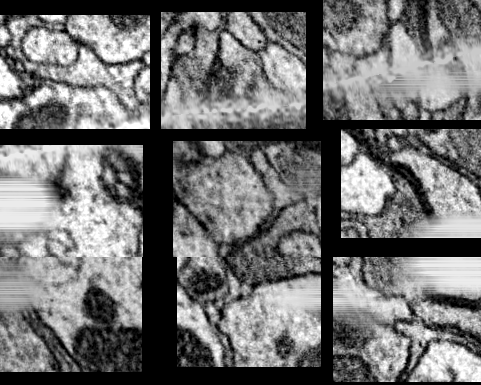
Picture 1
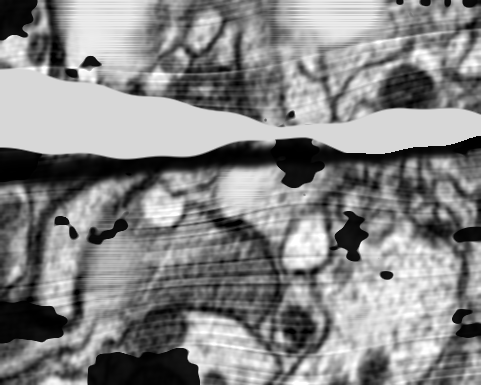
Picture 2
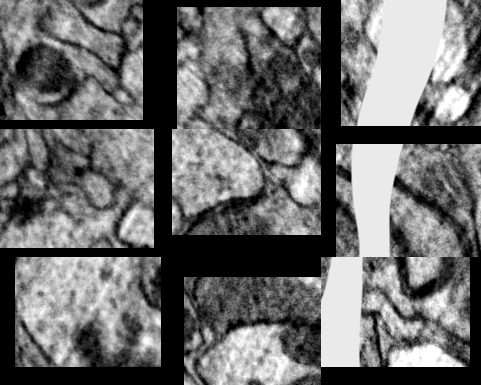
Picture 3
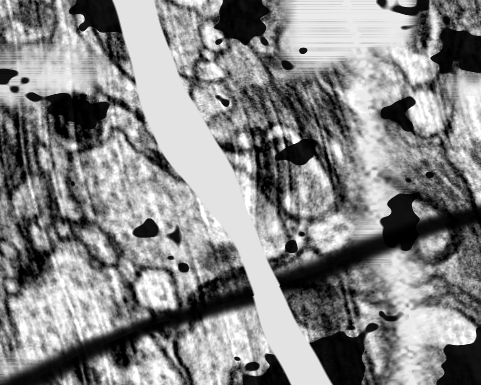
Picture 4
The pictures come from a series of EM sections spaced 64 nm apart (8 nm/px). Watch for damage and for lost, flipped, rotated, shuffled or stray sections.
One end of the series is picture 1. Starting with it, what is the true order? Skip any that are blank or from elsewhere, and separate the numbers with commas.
1, 2, 3, 4

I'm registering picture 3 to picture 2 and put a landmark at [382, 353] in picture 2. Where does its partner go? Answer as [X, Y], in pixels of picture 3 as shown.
[83, 314]

